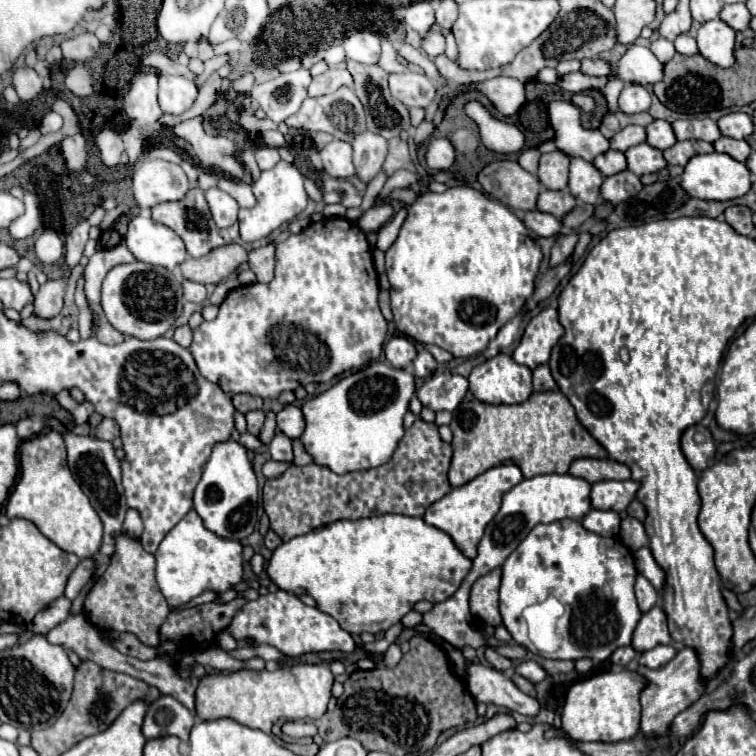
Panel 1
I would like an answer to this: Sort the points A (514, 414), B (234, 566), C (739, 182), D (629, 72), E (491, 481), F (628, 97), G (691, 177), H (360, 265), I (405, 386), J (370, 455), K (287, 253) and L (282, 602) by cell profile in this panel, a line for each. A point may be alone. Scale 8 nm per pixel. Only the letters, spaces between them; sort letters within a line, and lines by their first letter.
A
B
C G
D
E
F
H K
I J
L

